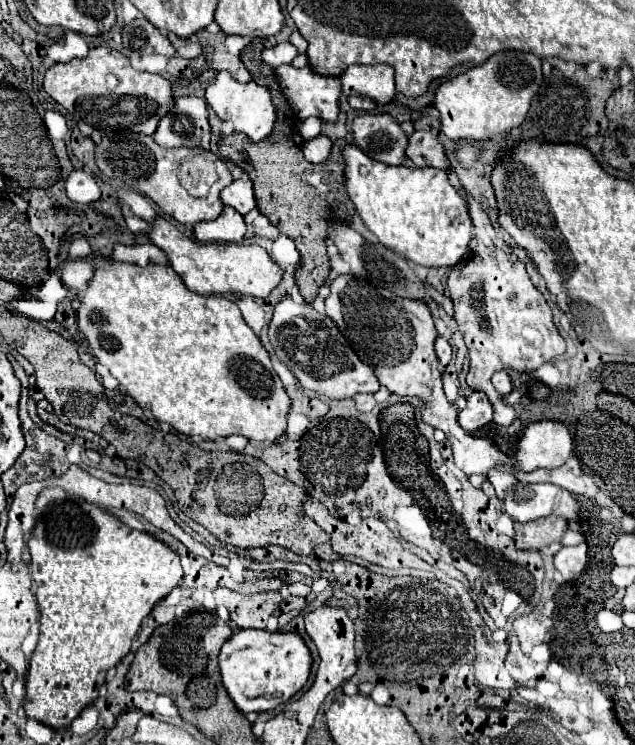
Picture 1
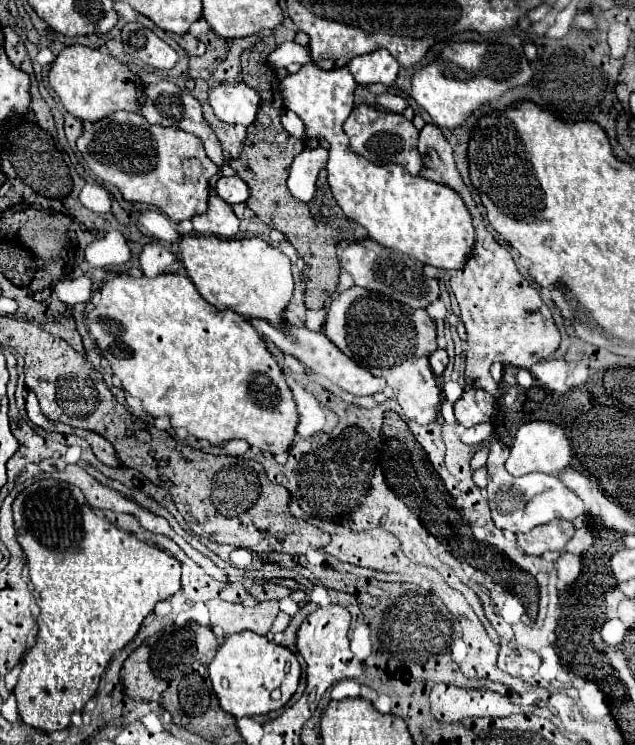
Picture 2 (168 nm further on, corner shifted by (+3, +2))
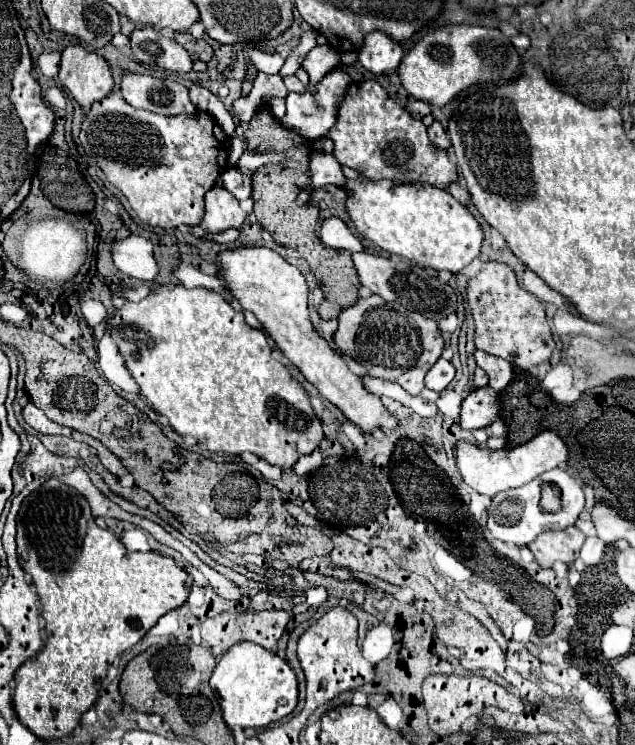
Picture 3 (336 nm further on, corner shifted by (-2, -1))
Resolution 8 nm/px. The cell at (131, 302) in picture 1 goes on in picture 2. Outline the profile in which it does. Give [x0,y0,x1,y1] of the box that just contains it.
[87,273,299,455]

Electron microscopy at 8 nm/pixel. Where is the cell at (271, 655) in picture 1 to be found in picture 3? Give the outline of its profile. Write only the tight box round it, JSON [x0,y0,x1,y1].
[210,642,298,728]

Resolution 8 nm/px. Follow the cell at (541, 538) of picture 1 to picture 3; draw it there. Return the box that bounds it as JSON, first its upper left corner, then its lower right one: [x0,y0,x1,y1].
[528,526,584,568]

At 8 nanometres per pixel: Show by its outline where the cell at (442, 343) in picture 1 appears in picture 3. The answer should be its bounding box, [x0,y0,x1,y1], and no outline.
[426,358,454,392]

